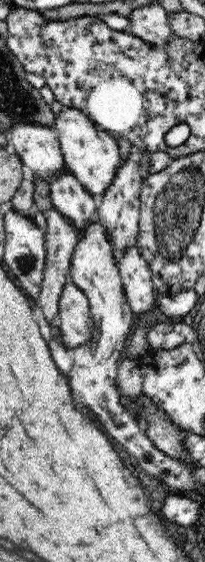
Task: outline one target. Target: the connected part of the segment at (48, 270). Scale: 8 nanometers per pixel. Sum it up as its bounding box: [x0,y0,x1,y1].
[38,209,79,325]

